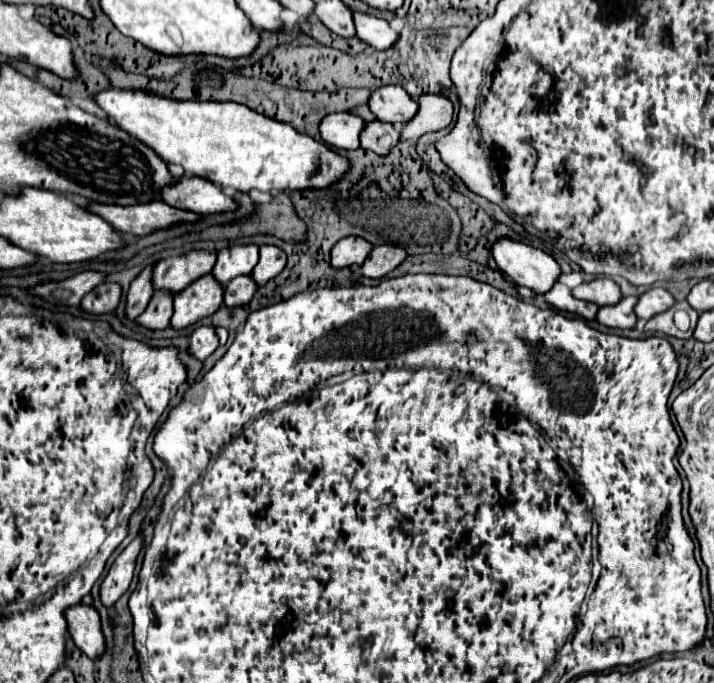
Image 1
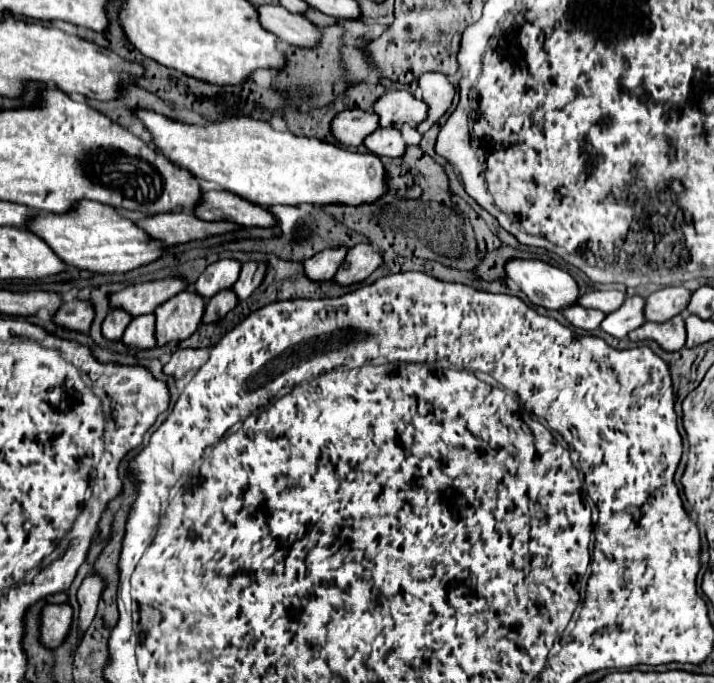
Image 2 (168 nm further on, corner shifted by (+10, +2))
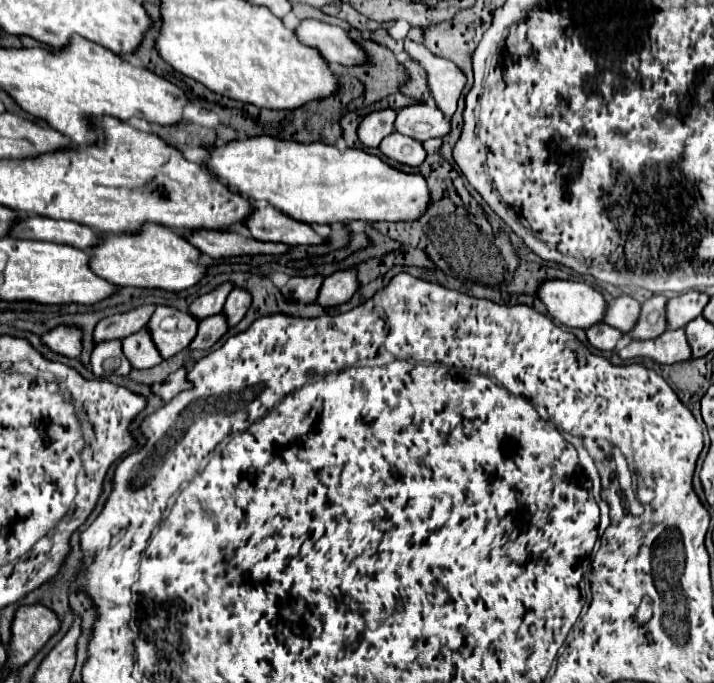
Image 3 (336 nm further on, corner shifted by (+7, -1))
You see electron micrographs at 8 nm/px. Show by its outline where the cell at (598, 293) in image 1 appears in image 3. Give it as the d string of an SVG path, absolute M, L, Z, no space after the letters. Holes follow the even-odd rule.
M622 295L622 297L614 299L612 305L608 305L606 323L622 333L630 333L638 321L638 317L640 317L640 303L632 297Z

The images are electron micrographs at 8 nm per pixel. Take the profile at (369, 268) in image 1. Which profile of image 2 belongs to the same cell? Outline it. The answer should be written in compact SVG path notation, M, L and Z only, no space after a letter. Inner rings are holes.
M357 244L349 250L341 268L335 274L335 282L341 286L363 282L371 272L383 264L381 250L375 250L371 244Z

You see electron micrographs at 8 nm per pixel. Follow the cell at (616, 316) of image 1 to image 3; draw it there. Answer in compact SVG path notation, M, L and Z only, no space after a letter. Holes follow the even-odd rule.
M654 295L652 299L648 299L642 305L642 313L640 319L636 323L636 327L632 329L632 333L628 335L630 339L654 339L660 337L666 329L666 317L664 317L664 309L666 309L668 297L664 295Z

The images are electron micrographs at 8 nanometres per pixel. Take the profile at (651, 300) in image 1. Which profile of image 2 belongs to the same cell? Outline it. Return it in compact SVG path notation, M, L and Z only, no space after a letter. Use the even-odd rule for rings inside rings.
M683 286L661 288L645 298L645 320L667 322L675 314L685 312L689 298L691 298L691 290Z

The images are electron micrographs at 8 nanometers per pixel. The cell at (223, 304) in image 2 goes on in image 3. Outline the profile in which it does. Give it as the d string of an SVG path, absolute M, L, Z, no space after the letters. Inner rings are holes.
M220 313L198 323L198 335L190 343L190 349L210 349L228 331L226 317Z

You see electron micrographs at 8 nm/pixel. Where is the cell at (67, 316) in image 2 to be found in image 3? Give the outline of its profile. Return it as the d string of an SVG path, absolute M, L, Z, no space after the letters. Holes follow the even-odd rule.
M56 327L48 333L44 333L40 339L50 351L54 351L58 355L64 355L64 357L78 357L80 355L82 333L76 327Z

